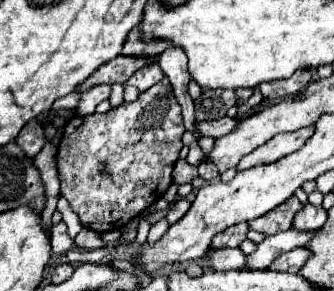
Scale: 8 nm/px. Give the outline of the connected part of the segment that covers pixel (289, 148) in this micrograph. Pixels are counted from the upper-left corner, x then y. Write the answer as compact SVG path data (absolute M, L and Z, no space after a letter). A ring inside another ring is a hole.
M305 126L295 132L283 132L283 134L273 136L273 140L269 140L265 146L261 146L261 148L253 150L249 156L245 156L237 164L237 170L249 170L257 164L269 164L269 162L275 162L275 160L299 150L313 136L313 130L315 130L315 126Z

